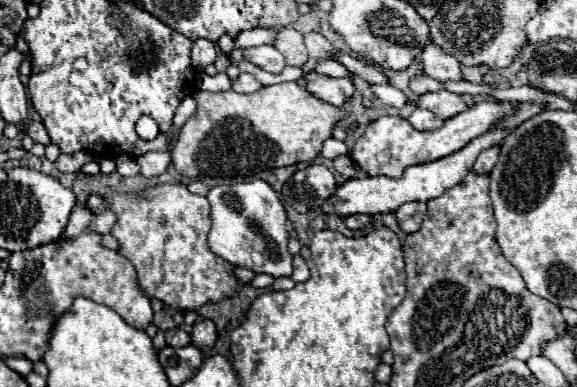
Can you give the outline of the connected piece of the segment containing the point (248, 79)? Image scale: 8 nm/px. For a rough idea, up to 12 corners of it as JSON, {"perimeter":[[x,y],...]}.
{"perimeter":[[250,73],[232,81],[236,93],[254,93],[260,85]]}

